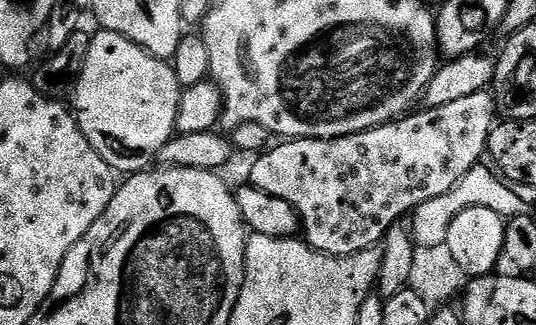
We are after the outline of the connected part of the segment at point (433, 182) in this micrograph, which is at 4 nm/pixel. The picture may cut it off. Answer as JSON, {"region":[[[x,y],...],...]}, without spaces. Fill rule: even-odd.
{"region":[[[484,89],[476,92],[472,96],[468,96],[464,100],[455,100],[453,104],[444,104],[440,108],[422,108],[417,112],[407,113],[405,116],[393,122],[387,122],[384,126],[377,126],[376,128],[365,130],[352,136],[344,136],[343,138],[292,138],[282,140],[277,143],[279,146],[277,144],[271,145],[269,149],[257,155],[251,161],[254,163],[250,166],[250,178],[248,178],[248,182],[249,185],[260,188],[260,192],[268,192],[268,196],[276,196],[292,206],[298,214],[301,237],[311,248],[324,252],[325,254],[331,254],[337,258],[352,256],[356,252],[375,249],[385,239],[386,233],[390,231],[390,227],[403,221],[402,217],[405,214],[407,217],[420,204],[424,204],[436,196],[444,196],[444,192],[448,192],[448,188],[452,188],[467,172],[475,169],[481,163],[478,161],[484,158],[484,155],[487,153],[490,131],[496,125],[494,114],[496,115],[496,103],[493,93],[489,89]]]}

